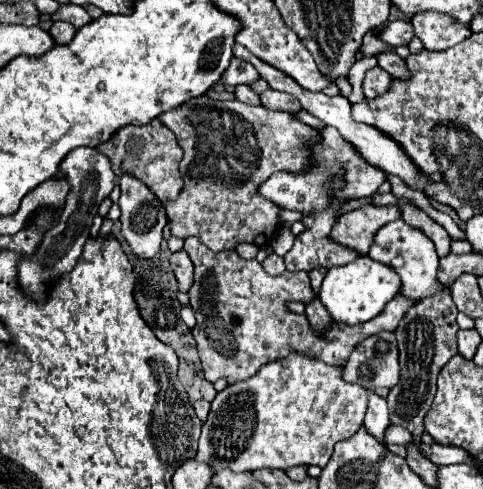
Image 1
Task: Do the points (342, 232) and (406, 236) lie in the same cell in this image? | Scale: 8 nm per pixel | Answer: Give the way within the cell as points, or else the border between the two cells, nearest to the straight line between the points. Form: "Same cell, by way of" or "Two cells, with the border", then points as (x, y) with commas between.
Two cells, with the border (368, 255), (376, 232), (382, 226), (401, 219)

